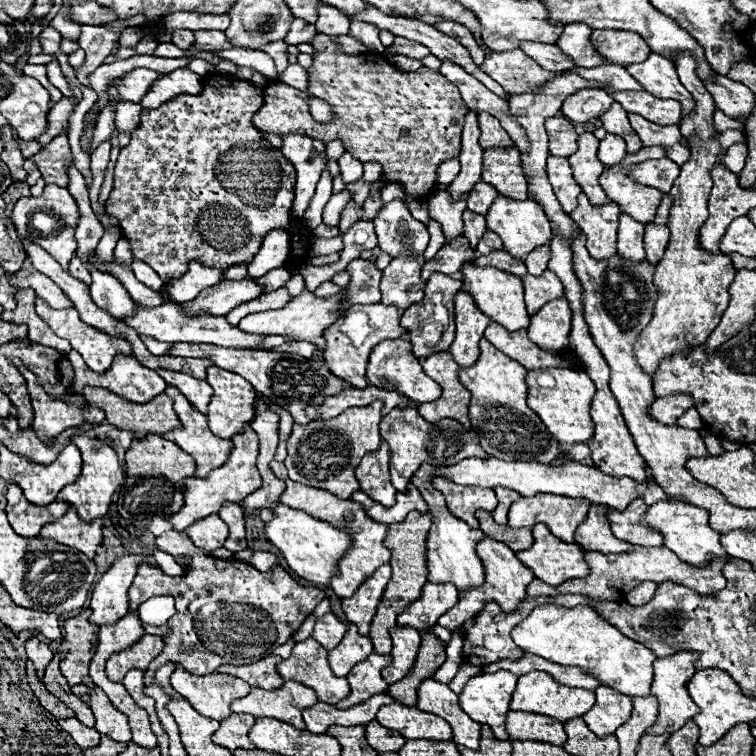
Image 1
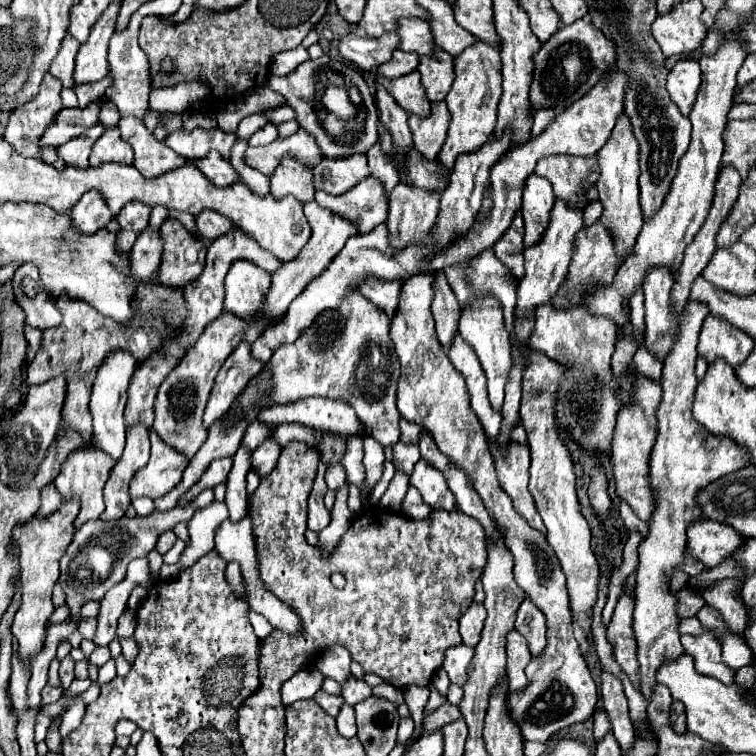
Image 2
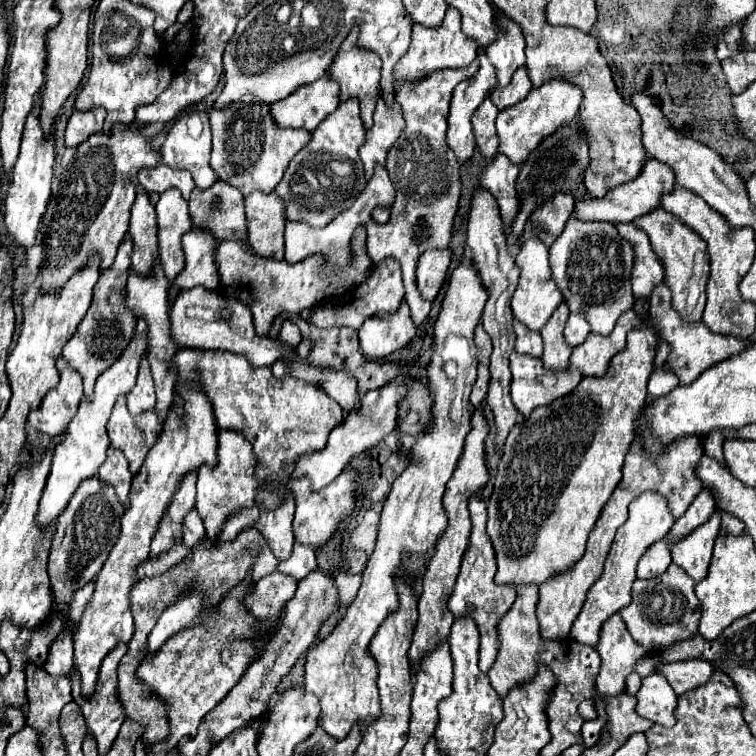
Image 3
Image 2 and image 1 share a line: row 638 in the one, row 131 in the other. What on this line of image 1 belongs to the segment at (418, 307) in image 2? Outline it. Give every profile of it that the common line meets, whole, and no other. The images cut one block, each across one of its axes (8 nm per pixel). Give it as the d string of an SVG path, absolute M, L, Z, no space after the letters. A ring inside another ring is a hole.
M548 118L546 130L550 136L550 154L568 158L578 150L578 134L570 120L566 118Z

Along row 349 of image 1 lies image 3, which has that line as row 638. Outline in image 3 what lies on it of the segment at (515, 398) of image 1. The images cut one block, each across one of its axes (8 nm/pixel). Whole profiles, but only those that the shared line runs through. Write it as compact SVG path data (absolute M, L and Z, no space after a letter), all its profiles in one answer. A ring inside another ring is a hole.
M472 496L468 500L468 508L470 508L470 518L472 518L472 536L470 536L470 544L464 552L460 574L456 578L454 592L448 600L448 608L452 610L454 616L470 616L476 622L476 626L480 630L480 668L486 674L486 670L492 666L496 652L498 652L498 640L496 640L498 618L502 618L502 614L506 614L506 610L510 610L510 606L516 600L516 592L510 590L510 586L494 584L496 562L494 562L494 548L486 534L486 520L488 520L486 504L478 496Z

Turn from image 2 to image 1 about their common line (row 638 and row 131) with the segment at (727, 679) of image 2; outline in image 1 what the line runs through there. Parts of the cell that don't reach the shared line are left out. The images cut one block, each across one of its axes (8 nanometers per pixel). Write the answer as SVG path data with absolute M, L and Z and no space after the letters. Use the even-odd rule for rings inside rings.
M680 52L674 56L674 64L680 76L680 82L690 90L692 98L696 100L696 108L692 114L682 118L680 132L688 140L690 158L680 166L680 176L674 180L668 196L672 198L670 214L668 214L668 228L670 228L670 242L656 266L654 282L662 290L660 298L656 300L654 318L642 330L636 346L634 356L638 366L646 374L654 374L656 366L662 358L670 354L688 350L692 346L704 344L706 338L714 332L720 324L724 310L728 308L728 286L734 280L734 268L728 256L724 254L710 254L698 246L698 228L708 218L708 194L712 190L712 174L710 170L716 166L716 158L722 150L718 142L718 132L712 122L712 114L716 110L710 92L704 88L704 82L698 78L696 68L698 62L690 52Z

